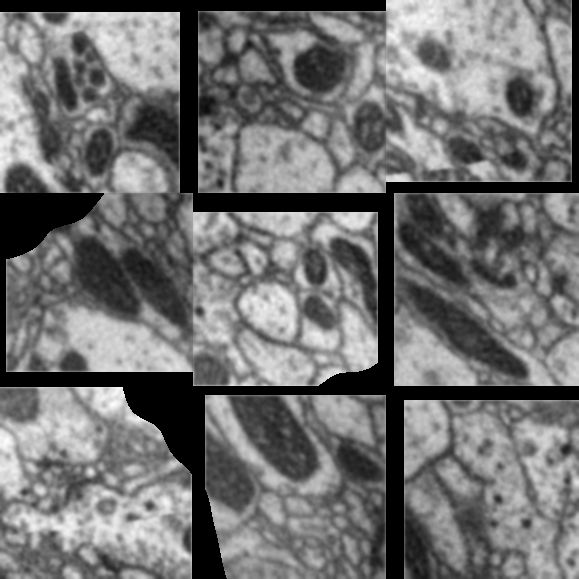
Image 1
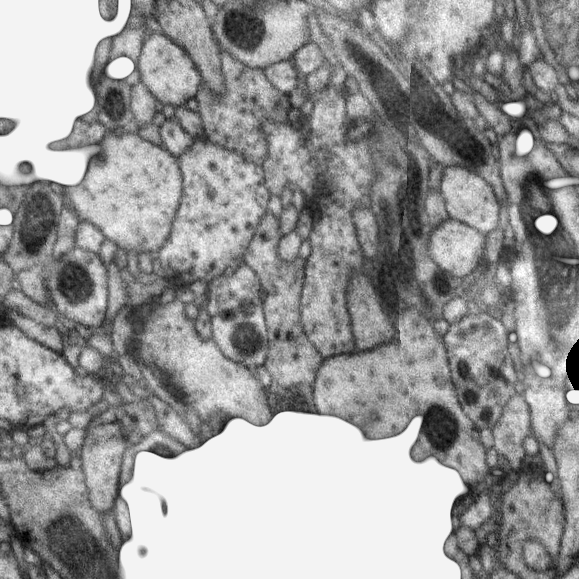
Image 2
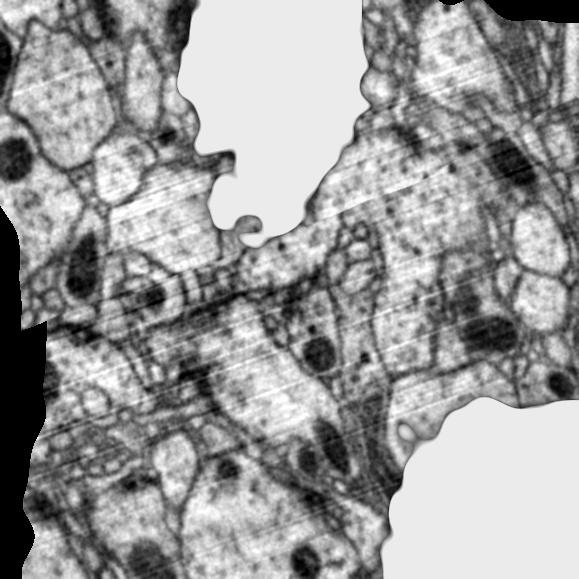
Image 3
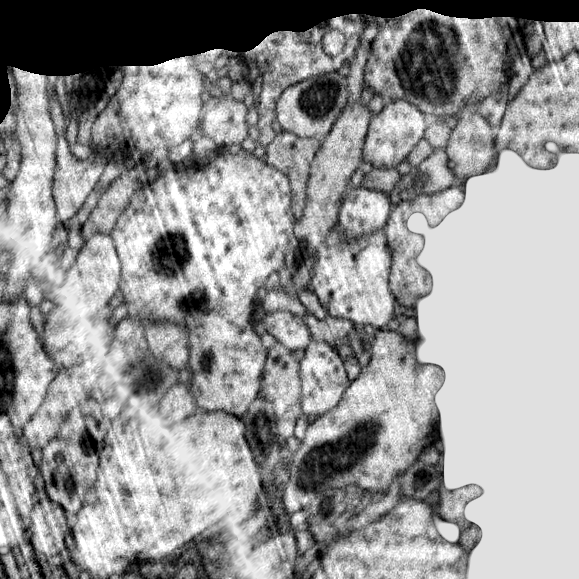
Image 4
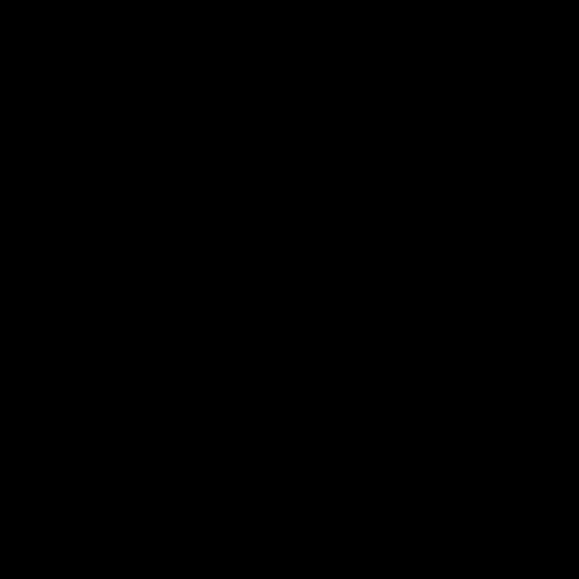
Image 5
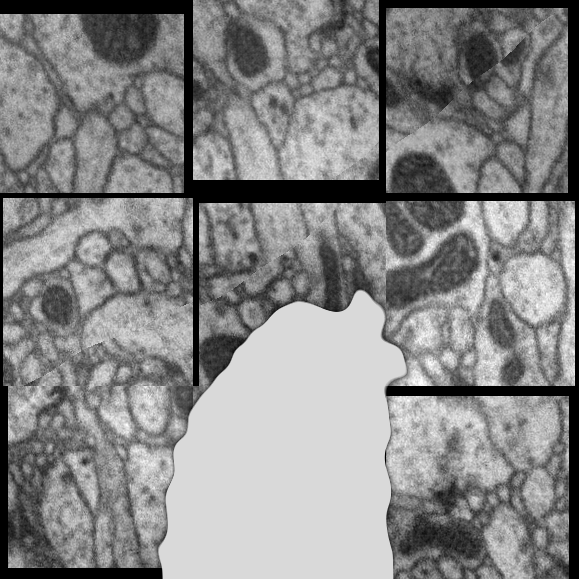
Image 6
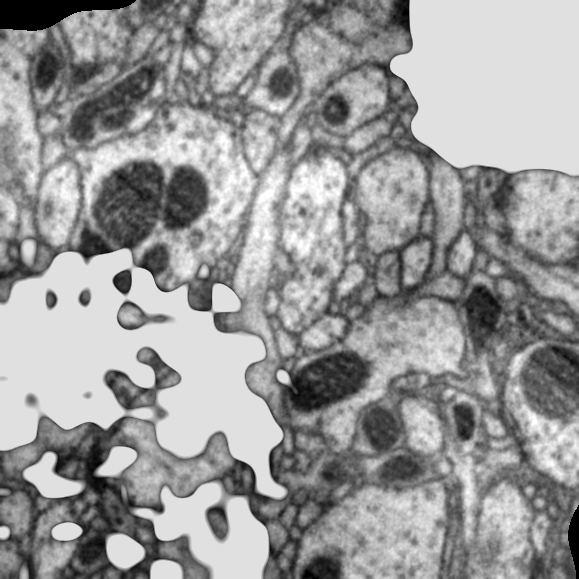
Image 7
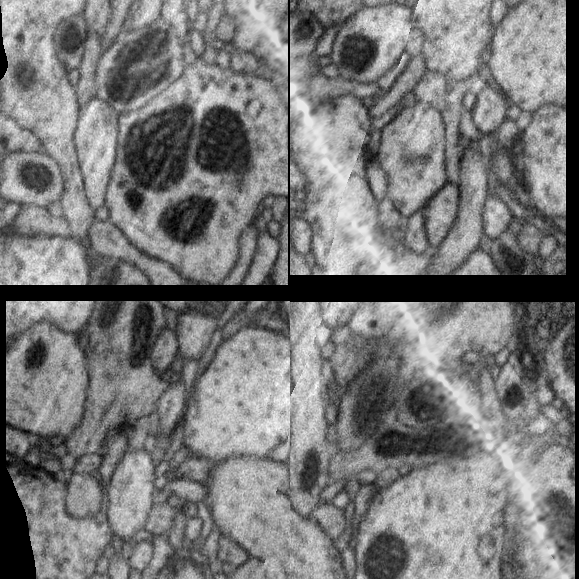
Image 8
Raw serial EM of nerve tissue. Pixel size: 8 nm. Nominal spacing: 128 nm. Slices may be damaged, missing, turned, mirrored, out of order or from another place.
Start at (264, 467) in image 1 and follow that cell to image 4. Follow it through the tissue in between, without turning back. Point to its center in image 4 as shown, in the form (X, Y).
(0, 371)

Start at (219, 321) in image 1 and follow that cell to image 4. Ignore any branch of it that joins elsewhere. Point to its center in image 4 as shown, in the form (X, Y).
(291, 155)

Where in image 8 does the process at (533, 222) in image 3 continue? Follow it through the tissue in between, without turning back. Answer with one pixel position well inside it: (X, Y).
(95, 139)

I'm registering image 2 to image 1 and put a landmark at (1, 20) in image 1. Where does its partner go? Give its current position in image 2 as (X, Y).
(499, 428)

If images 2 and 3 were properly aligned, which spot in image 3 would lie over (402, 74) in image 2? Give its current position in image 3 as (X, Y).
(456, 104)

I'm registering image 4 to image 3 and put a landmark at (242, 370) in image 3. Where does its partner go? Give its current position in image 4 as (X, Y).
(396, 407)

